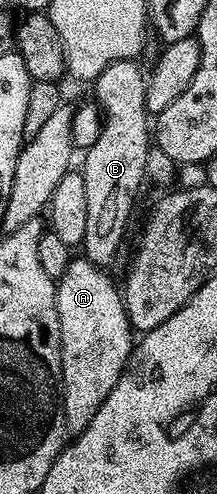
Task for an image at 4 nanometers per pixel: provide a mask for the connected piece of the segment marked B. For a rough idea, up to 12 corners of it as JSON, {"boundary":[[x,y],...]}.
{"boundary":[[131,58],[103,70],[104,115],[82,154],[82,254],[115,260],[148,174],[146,74]]}

